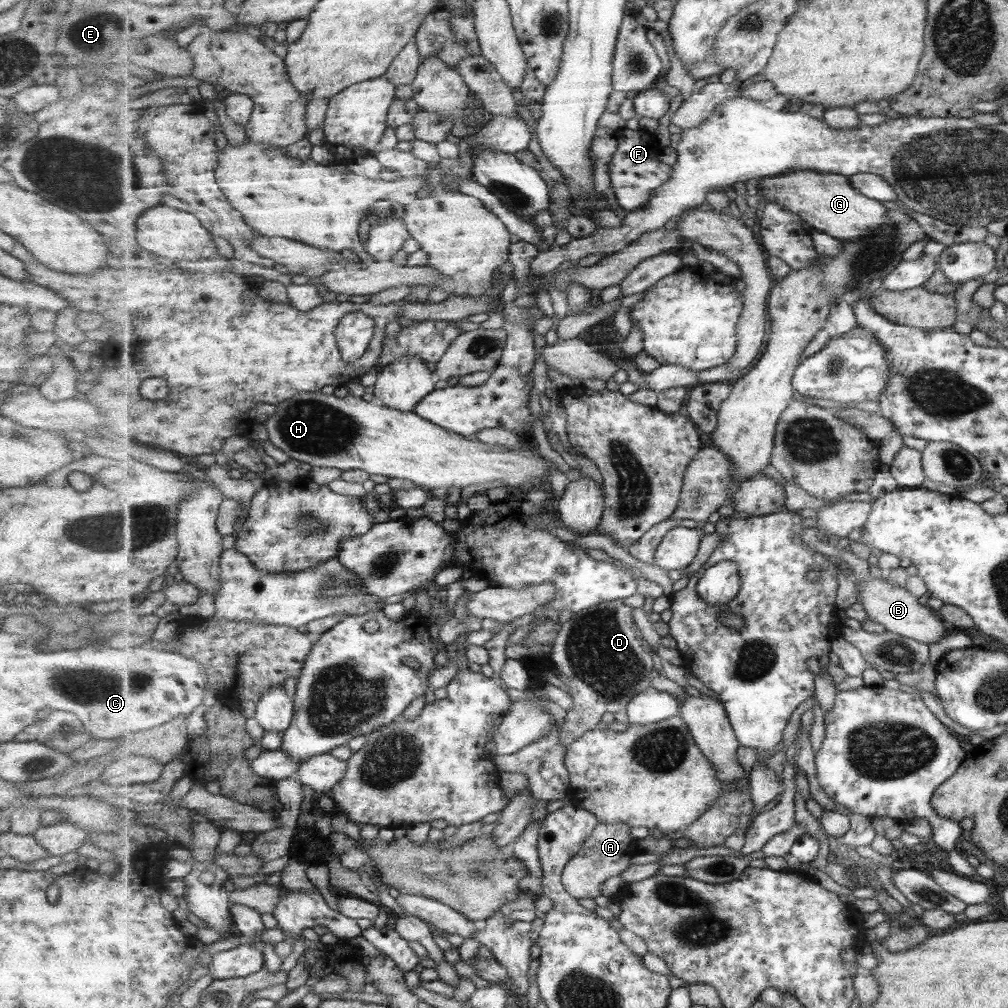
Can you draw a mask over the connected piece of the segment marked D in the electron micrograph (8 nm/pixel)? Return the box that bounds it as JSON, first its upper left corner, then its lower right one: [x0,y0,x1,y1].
[551,600,656,749]

